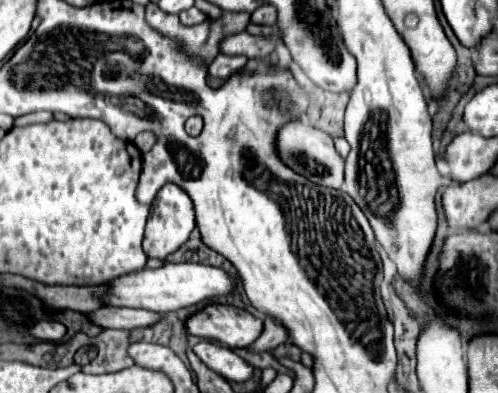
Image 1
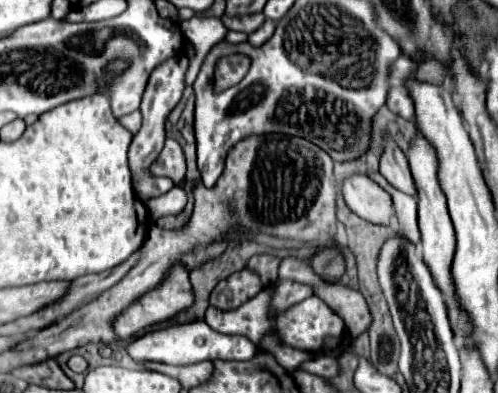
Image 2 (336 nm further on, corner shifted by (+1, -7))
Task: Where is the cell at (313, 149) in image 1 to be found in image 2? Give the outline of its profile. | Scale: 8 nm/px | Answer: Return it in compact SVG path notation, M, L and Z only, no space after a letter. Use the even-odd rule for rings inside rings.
M349 175L341 185L341 193L347 207L359 217L379 225L391 223L393 203L389 193L385 193L367 175Z

